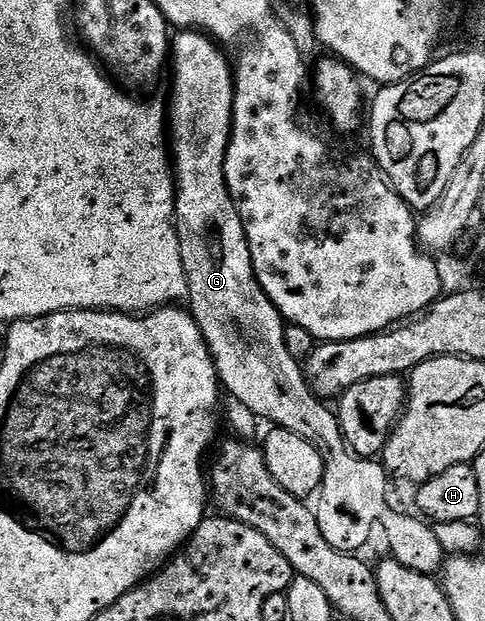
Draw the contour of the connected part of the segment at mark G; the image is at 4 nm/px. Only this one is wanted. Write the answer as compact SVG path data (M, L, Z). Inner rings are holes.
M184 29L177 35L180 36L177 39L175 36L170 43L172 104L169 102L166 107L166 123L170 128L170 162L174 168L176 184L176 232L184 276L188 282L186 303L210 349L220 386L231 398L242 401L242 405L246 405L246 409L255 418L257 415L260 419L269 419L269 424L290 433L298 433L298 437L306 437L306 441L310 441L310 445L318 449L324 459L324 476L320 482L320 490L314 496L314 510L318 525L327 534L334 549L348 554L361 552L369 543L376 522L380 519L391 558L415 572L435 576L443 570L446 552L436 538L433 526L415 514L412 516L398 511L383 513L384 506L388 503L388 471L383 462L375 458L362 459L348 450L344 434L340 431L337 412L333 408L331 411L329 404L312 391L312 386L304 375L301 360L294 358L287 349L285 319L256 280L250 245L246 241L246 229L228 192L224 172L226 149L232 136L232 110L236 92L233 64L229 56L227 59L220 52L221 44L204 32Z

